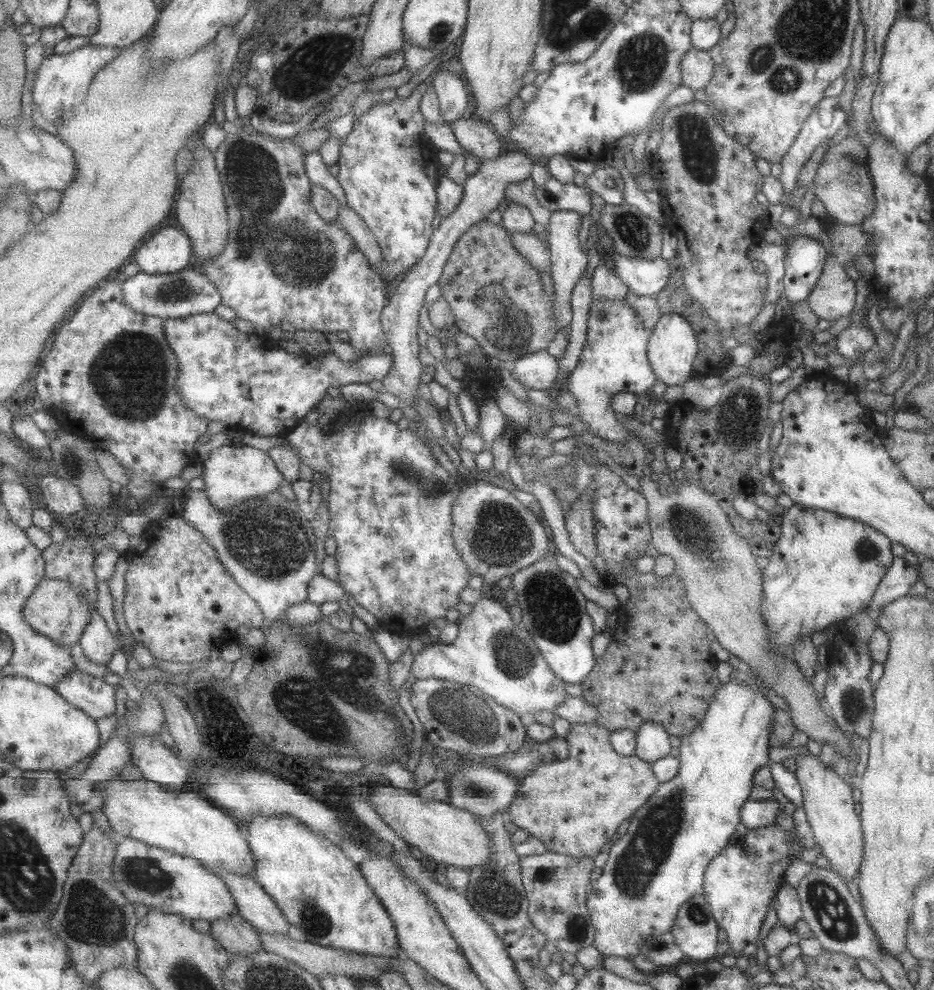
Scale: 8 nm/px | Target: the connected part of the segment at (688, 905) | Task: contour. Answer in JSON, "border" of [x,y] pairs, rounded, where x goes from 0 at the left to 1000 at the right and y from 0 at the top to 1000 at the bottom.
{"border":[[[745,903],[730,912],[717,941],[737,968],[760,971],[768,965],[769,939],[756,906]]]}

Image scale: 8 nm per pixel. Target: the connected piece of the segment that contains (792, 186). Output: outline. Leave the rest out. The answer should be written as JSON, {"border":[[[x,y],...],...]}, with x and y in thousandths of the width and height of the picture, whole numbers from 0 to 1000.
{"border":[[[898,97],[882,98],[868,111],[867,117],[864,117],[863,123],[859,125],[859,129],[850,142],[850,145],[844,151],[839,161],[837,161],[837,176],[835,176],[834,184],[837,186],[838,194],[846,198],[853,190],[857,174],[860,172],[863,163],[872,156],[882,142],[890,140],[899,129],[907,125],[907,117],[904,111],[897,106]]]}

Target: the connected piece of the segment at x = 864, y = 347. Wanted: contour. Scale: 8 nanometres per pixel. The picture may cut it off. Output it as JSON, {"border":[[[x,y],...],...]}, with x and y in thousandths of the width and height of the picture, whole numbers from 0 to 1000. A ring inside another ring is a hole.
{"border":[[[911,328],[895,341],[895,354],[901,360],[913,364],[922,364],[928,354],[939,347],[934,332]]]}

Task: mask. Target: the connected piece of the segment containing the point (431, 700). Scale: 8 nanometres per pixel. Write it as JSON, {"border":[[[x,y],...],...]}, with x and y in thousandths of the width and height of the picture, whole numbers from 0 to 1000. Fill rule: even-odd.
{"border":[[[469,685],[448,687],[440,699],[440,708],[458,746],[469,752],[469,755],[510,762],[514,766],[555,760],[567,749],[565,727],[534,711],[525,700],[507,692]]]}

